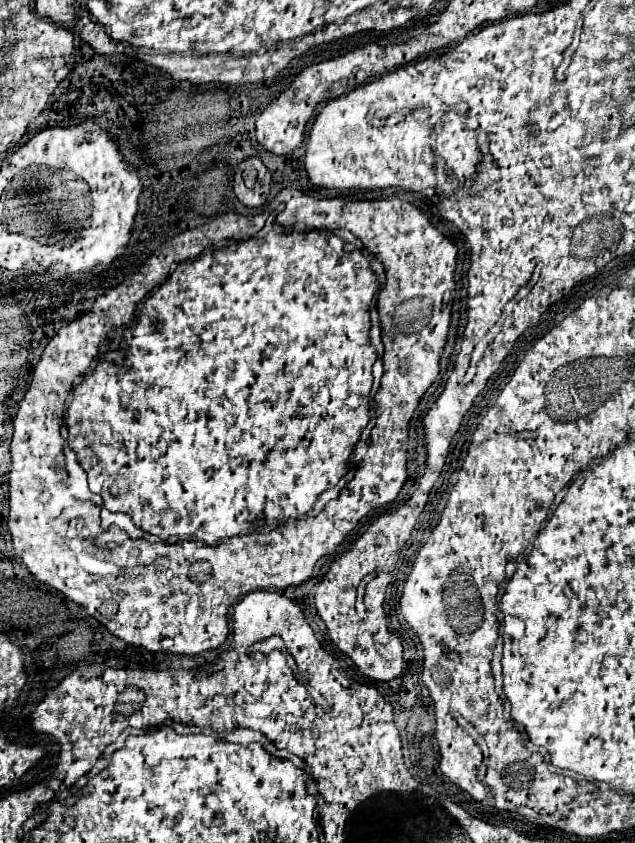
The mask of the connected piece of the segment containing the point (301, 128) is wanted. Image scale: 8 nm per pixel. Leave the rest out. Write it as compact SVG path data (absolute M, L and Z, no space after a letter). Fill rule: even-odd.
M318 94L318 98L306 100L316 102L314 106L292 106L282 110L264 110L260 118L256 120L256 138L258 142L272 154L288 156L290 152L298 150L304 142L306 124L312 118L312 110L316 110L318 104L324 104L330 100L332 94Z

